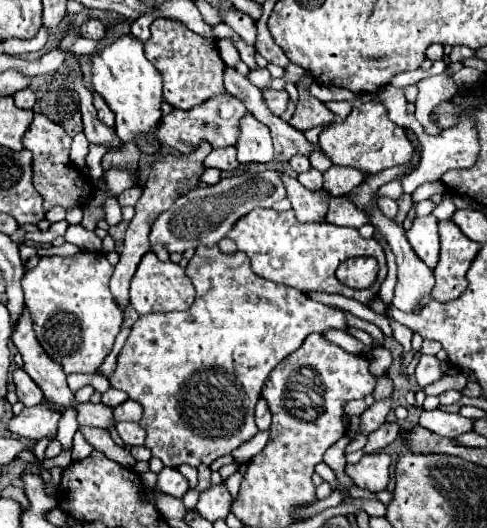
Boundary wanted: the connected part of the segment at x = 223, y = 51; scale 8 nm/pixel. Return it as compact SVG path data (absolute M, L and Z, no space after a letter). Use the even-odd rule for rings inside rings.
M220 39L218 51L220 51L220 57L224 59L224 63L228 63L228 67L236 67L236 64L240 61L238 49L236 49L232 39Z

